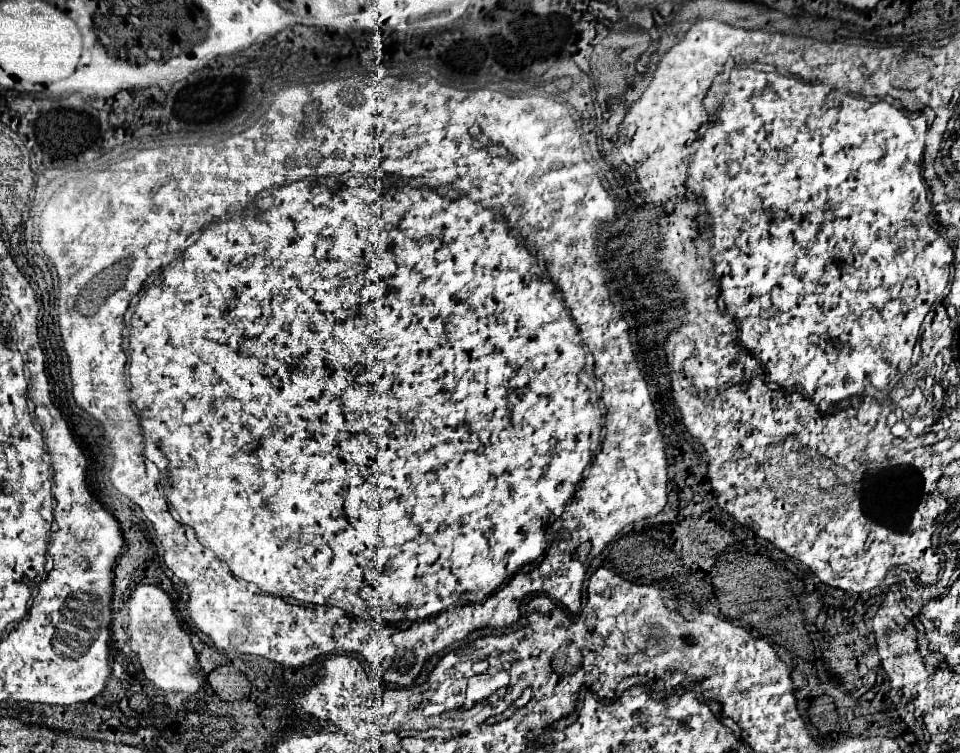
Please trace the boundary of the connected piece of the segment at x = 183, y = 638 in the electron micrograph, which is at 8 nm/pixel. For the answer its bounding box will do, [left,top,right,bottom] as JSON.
[129,585,199,693]

